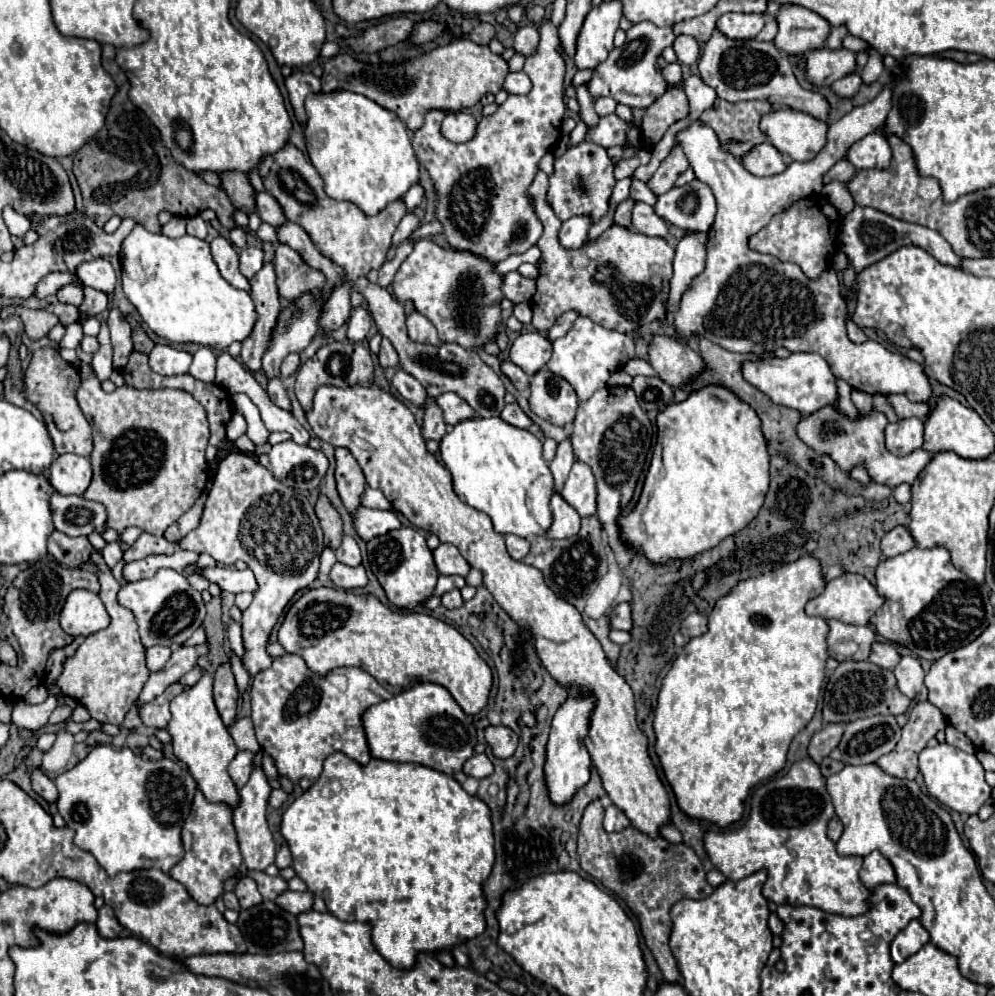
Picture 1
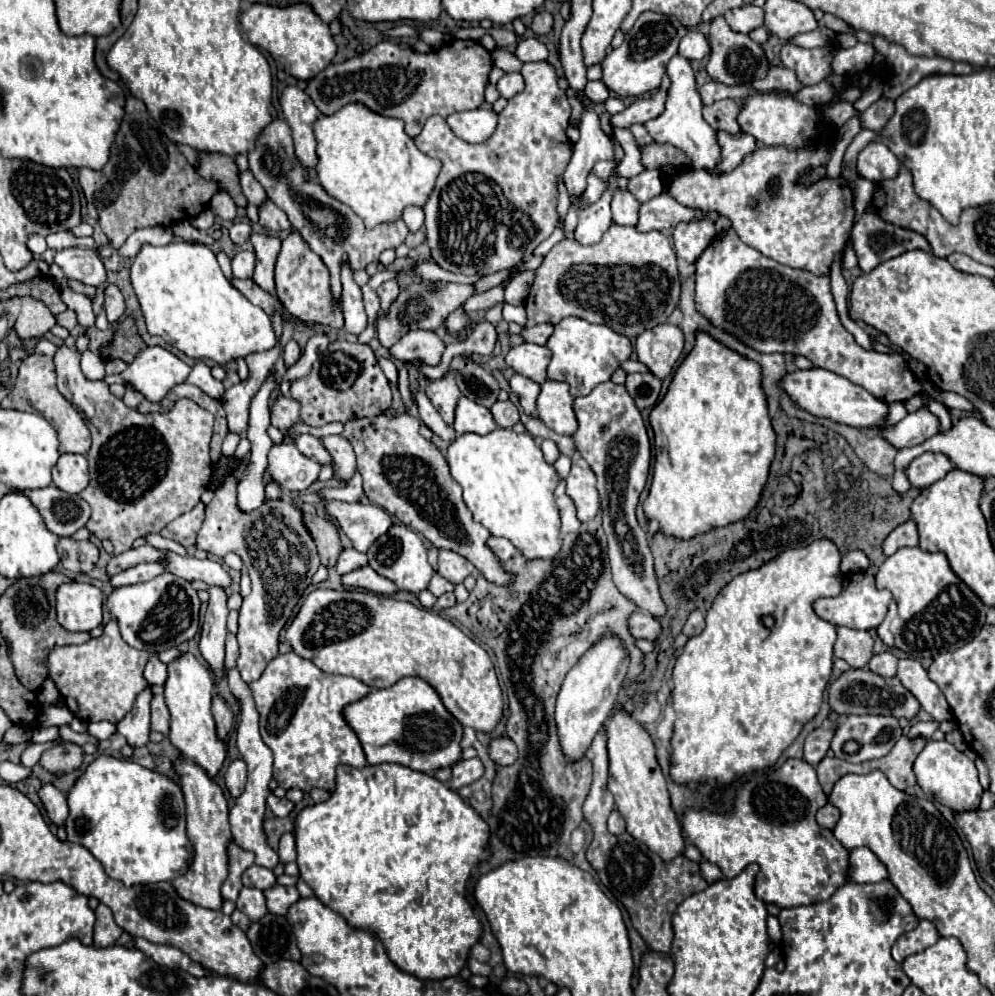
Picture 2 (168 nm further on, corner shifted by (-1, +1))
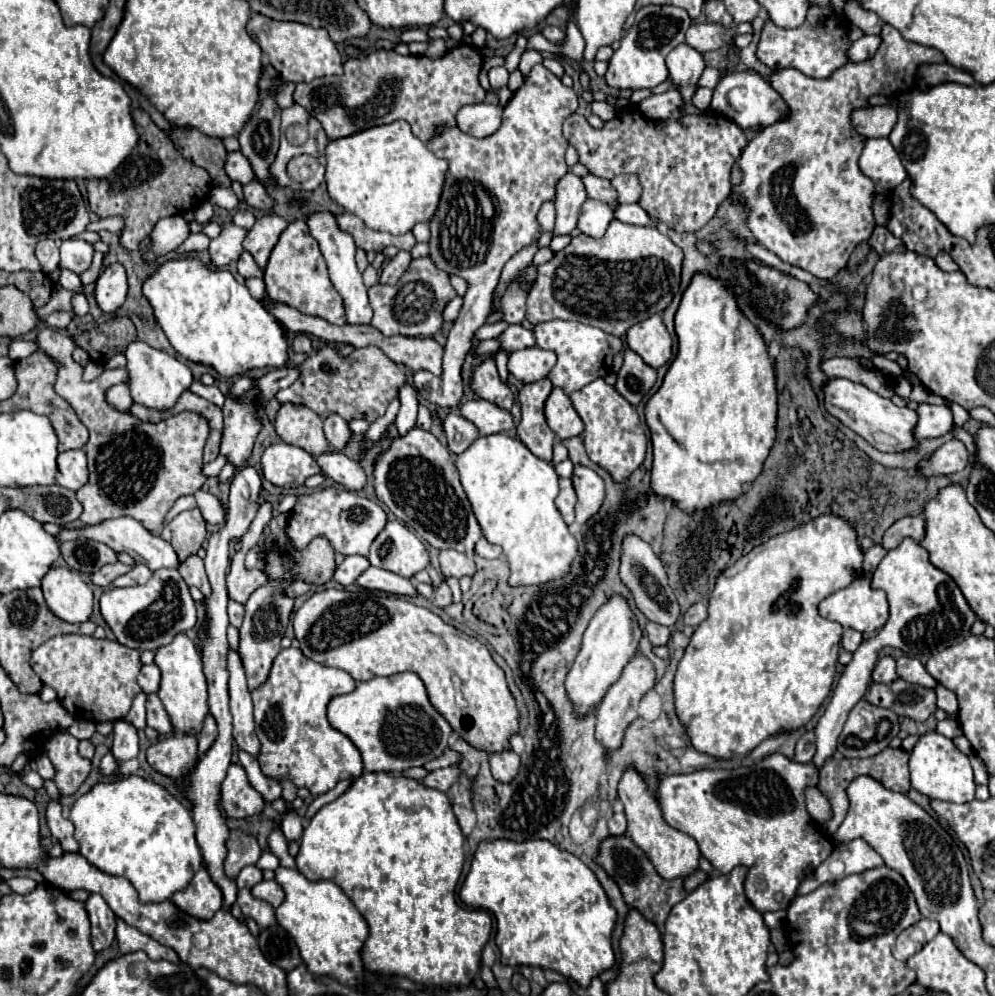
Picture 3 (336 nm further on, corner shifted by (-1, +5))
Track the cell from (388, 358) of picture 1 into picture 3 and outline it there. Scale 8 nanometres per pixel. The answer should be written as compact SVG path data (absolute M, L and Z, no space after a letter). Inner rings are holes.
M417 258L405 270L395 286L375 284L369 288L369 300L373 308L371 326L381 330L385 336L433 336L441 330L443 310L455 298L455 288L449 282L449 274L435 268L431 258Z

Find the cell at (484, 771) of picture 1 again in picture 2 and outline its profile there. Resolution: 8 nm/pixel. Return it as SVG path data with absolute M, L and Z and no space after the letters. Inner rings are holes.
M471 758L471 760L459 760L455 766L453 766L453 772L451 772L451 780L447 782L447 788L451 790L459 790L461 786L467 786L467 784L473 784L475 780L479 780L483 776L483 764L479 758Z

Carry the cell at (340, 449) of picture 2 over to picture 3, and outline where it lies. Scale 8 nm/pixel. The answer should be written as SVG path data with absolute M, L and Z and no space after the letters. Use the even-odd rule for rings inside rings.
M331 414L323 424L325 424L325 438L331 444L331 448L343 450L351 440L351 430L347 428L347 422L337 414Z

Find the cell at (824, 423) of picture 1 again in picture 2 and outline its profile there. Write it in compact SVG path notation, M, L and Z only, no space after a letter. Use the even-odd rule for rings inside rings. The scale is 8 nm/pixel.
M925 452L911 462L907 468L909 482L917 488L927 488L947 476L953 470L953 462L941 452Z

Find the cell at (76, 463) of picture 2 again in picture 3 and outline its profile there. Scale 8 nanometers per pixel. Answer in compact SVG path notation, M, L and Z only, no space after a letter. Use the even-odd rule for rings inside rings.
M67 450L57 456L57 484L79 490L89 478L85 450Z

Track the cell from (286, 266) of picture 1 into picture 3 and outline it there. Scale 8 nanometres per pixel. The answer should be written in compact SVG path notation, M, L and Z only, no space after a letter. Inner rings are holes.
M295 220L283 230L277 246L271 252L271 258L269 258L269 264L265 268L265 278L263 280L265 280L267 294L275 302L289 304L289 306L293 306L293 308L297 308L305 314L319 316L319 318L323 318L331 324L337 324L337 326L345 324L343 300L329 280L325 258L319 250L319 244L309 234L307 222Z

